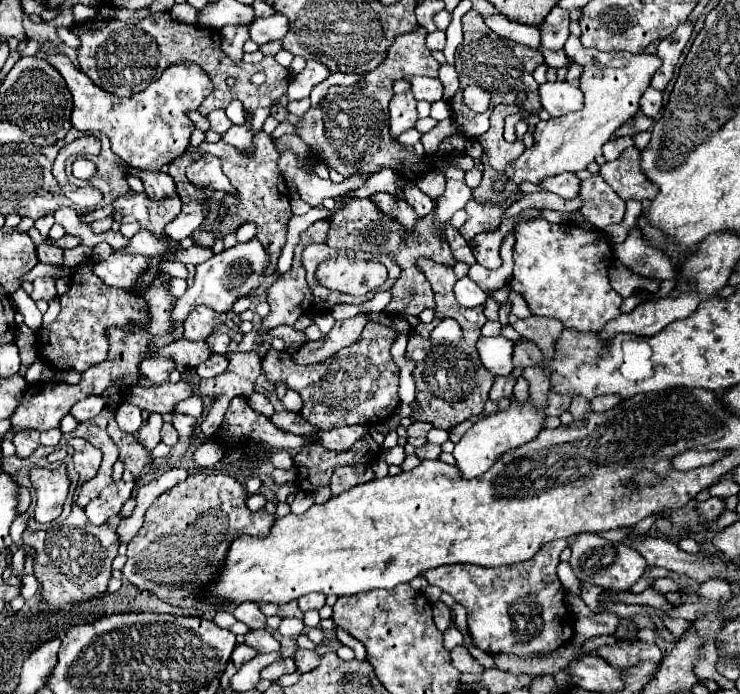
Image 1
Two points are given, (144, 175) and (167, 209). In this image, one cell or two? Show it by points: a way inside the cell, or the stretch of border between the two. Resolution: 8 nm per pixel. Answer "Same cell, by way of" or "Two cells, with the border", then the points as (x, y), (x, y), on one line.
Two cells, with the border (145, 192), (151, 199), (155, 199), (155, 201), (162, 201), (168, 199), (169, 197), (172, 197), (175, 193), (177, 193)

